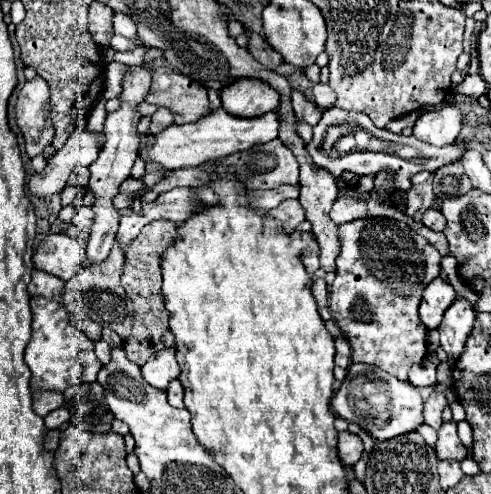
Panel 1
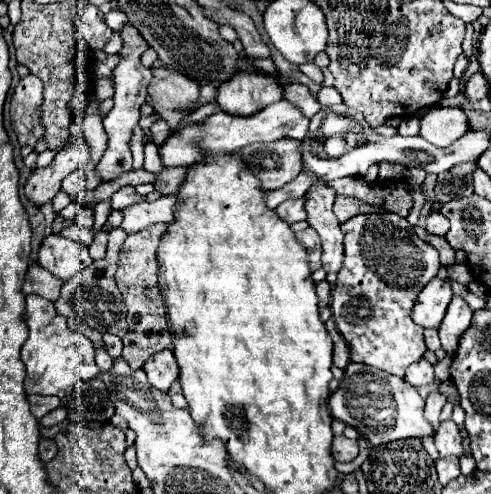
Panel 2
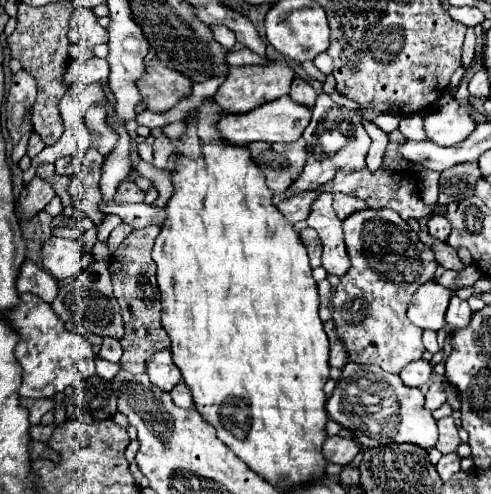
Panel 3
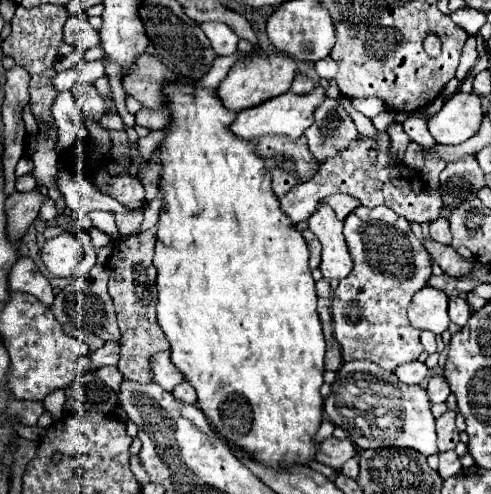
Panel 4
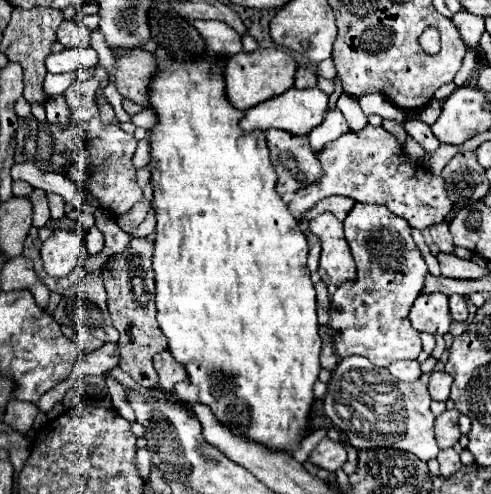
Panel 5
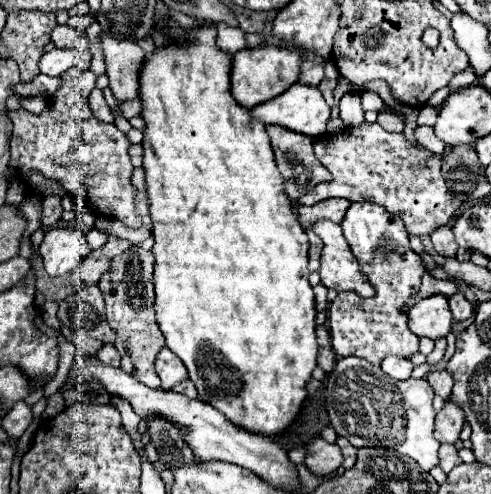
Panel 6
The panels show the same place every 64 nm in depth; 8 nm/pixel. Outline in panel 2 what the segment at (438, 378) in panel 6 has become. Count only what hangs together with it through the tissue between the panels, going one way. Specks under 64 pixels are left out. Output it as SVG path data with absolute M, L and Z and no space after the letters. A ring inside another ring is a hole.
M438 390L430 392L428 398L426 398L426 410L424 410L424 416L428 418L428 422L434 426L434 430L440 426L440 412L442 412L442 406L446 404L446 396L440 394Z

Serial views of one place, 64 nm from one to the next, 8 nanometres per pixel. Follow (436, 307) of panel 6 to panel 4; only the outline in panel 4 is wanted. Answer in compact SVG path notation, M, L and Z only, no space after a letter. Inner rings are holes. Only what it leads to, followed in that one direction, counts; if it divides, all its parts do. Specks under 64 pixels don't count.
M424 286L414 294L410 302L408 320L414 328L442 334L450 324L446 310L448 310L448 296L438 288Z

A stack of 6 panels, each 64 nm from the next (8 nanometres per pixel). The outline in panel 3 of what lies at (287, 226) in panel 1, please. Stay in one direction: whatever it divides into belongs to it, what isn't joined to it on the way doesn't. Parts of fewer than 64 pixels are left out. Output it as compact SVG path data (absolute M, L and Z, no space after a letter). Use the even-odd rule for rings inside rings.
M302 192L298 196L286 198L278 204L278 210L284 214L284 218L288 222L298 222L298 220L306 220L308 212L310 212L310 204L316 198L316 192Z

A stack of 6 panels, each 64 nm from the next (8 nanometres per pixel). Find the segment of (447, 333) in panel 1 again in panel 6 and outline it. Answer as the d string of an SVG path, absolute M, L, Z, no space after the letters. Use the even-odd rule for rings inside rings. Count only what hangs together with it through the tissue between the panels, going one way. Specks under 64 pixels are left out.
M462 292L452 294L448 298L448 302L450 302L450 312L452 312L454 320L466 320L472 314L472 310L474 310L474 306L466 300L466 296Z

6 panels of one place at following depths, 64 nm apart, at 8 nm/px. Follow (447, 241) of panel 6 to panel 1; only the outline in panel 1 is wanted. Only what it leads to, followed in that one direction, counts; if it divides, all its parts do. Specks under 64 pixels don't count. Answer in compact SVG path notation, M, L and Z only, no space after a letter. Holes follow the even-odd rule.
M428 208L428 210L422 214L422 224L428 226L430 230L442 230L444 224L446 224L446 220L444 220L444 216L442 216L440 210Z

